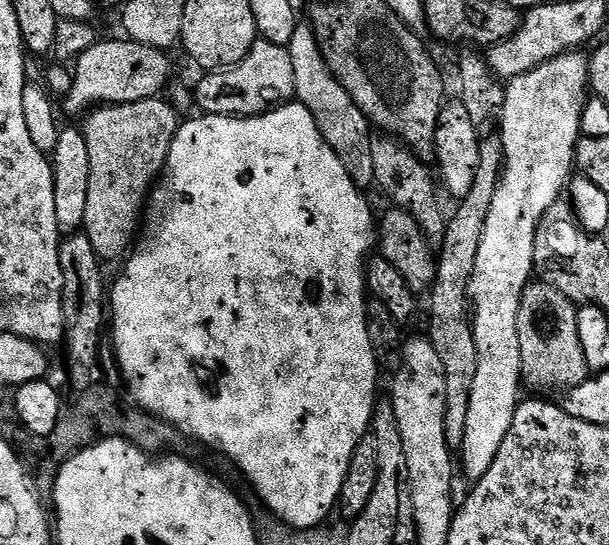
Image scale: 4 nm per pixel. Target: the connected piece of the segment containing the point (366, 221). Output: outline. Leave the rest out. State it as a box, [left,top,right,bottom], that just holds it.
[111,101,379,529]

